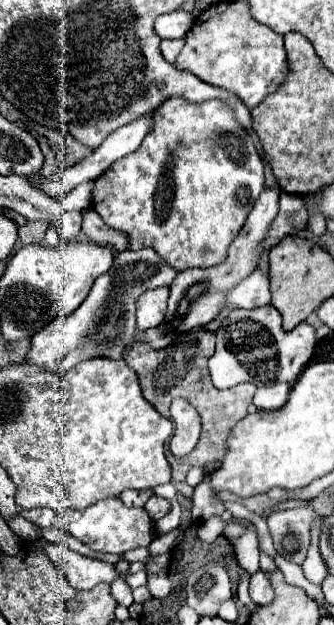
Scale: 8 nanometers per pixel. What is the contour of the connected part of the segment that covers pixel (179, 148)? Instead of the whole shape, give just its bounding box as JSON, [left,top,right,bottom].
[92,98,264,272]

